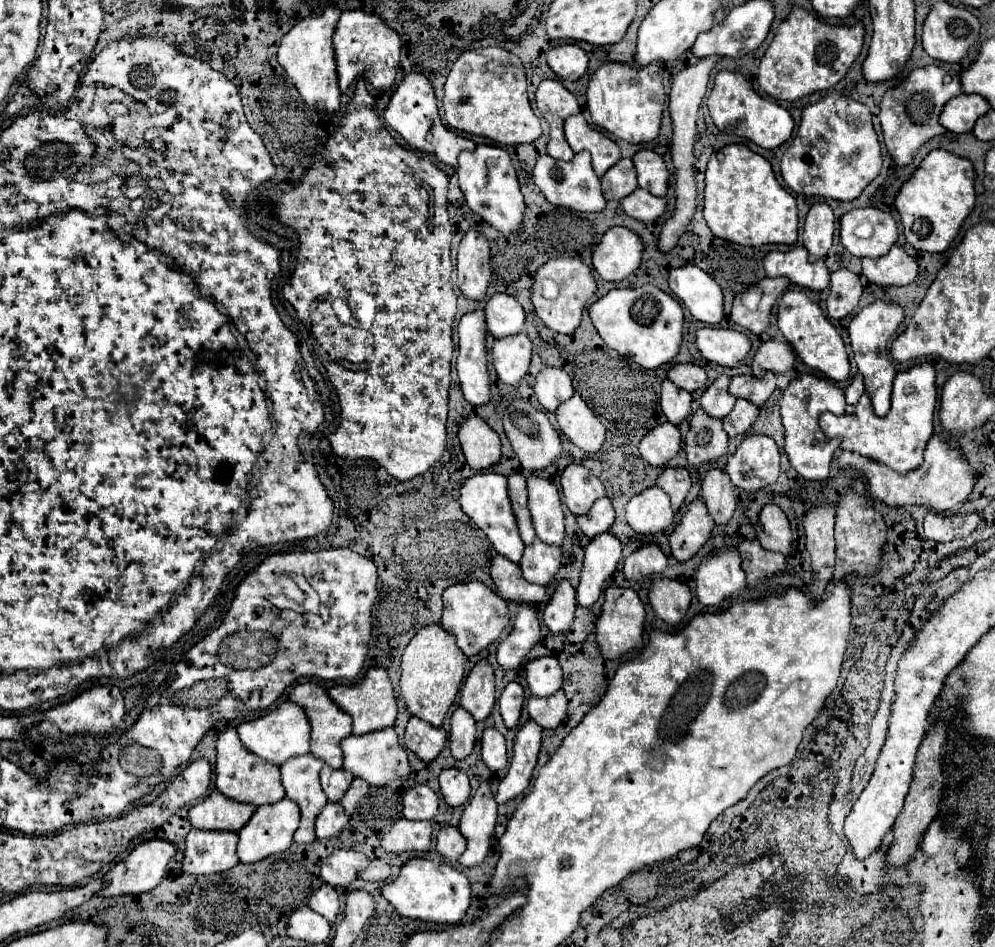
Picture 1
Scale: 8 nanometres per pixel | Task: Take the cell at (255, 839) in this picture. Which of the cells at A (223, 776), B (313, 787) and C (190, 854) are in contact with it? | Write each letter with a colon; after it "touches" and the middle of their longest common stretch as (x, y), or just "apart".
A: touches (271, 803)
B: touches (300, 815)
C: touches (236, 848)

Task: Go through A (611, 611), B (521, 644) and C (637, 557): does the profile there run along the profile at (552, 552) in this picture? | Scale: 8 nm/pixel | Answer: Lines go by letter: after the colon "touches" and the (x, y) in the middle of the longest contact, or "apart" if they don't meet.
A: apart
B: apart
C: apart

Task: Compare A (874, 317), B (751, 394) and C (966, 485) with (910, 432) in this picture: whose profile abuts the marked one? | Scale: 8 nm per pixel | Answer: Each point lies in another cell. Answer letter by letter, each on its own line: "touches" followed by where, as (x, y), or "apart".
A: touches (890, 400)
B: apart
C: touches (888, 465)

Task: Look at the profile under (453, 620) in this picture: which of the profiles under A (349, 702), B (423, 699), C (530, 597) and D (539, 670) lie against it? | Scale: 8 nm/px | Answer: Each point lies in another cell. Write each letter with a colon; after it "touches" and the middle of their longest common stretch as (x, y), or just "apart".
A: apart
B: touches (455, 639)
C: touches (499, 595)
D: apart

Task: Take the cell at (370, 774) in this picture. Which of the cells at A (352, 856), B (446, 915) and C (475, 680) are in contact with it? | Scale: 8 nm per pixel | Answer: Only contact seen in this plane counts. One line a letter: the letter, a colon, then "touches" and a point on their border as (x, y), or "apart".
A: apart
B: apart
C: apart

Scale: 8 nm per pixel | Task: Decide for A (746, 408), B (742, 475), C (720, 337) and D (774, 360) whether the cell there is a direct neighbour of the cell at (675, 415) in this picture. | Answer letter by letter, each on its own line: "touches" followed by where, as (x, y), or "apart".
A: apart
B: apart
C: apart
D: apart

